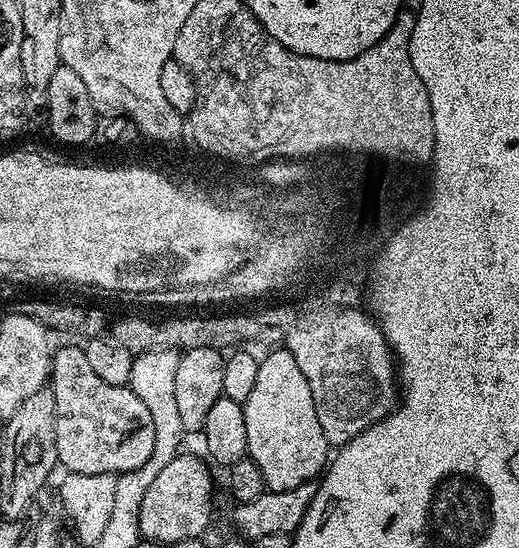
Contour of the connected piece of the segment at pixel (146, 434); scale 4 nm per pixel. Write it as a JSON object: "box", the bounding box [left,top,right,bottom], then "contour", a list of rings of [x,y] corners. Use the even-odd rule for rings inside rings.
{"box":[47,346,155,475],"contour":[[[61,346],[52,351],[51,365],[49,368],[49,380],[47,388],[55,396],[55,448],[57,449],[57,461],[62,467],[71,473],[97,474],[109,473],[114,475],[126,474],[129,470],[138,470],[147,462],[151,456],[151,448],[155,448],[155,424],[151,424],[151,412],[147,412],[147,407],[143,405],[143,400],[135,396],[135,392],[128,386],[116,386],[115,384],[106,384],[100,376],[91,369],[84,349],[78,346]]]}

